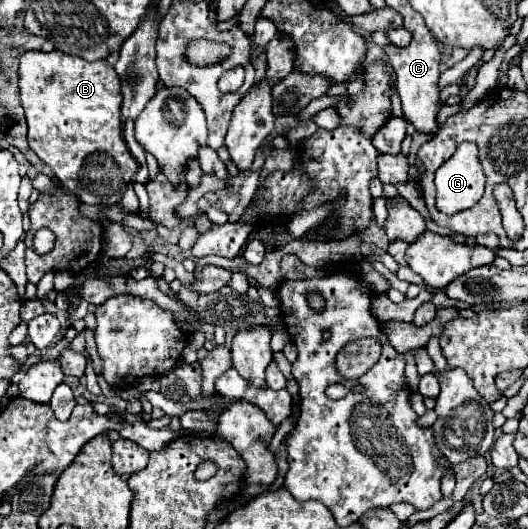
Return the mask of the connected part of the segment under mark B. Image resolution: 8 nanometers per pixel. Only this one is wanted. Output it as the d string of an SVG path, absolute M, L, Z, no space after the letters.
M29 50L21 56L19 64L19 90L21 102L25 108L25 118L29 126L29 146L31 150L53 170L63 188L75 194L85 204L109 206L119 202L125 192L125 186L133 180L137 172L137 160L131 156L123 134L121 134L121 90L115 68L105 62L87 62L83 58L51 50Z

